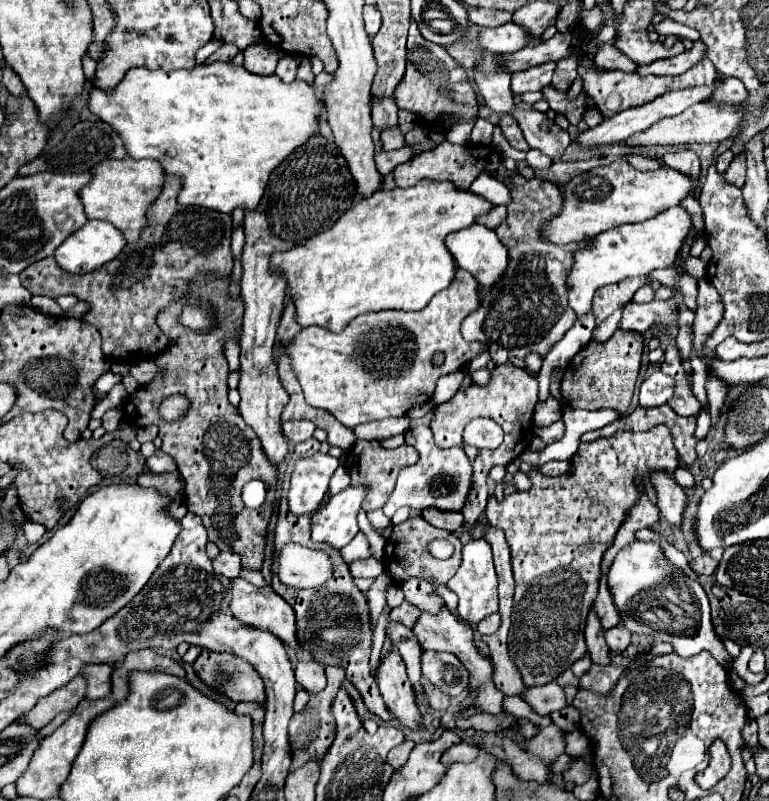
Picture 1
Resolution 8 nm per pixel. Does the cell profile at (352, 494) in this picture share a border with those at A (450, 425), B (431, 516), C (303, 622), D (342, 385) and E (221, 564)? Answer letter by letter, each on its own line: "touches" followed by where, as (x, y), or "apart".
A: apart
B: apart
C: touches (332, 546)
D: apart
E: apart

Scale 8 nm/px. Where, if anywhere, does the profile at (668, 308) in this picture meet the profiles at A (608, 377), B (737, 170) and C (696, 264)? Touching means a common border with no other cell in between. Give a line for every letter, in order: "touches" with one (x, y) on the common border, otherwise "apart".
A: touches (630, 330)
B: apart
C: apart

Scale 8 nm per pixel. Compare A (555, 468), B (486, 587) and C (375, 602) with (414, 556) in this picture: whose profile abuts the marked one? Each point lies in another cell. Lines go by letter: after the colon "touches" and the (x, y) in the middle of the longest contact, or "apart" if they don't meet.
A: apart
B: touches (458, 566)
C: touches (388, 573)

